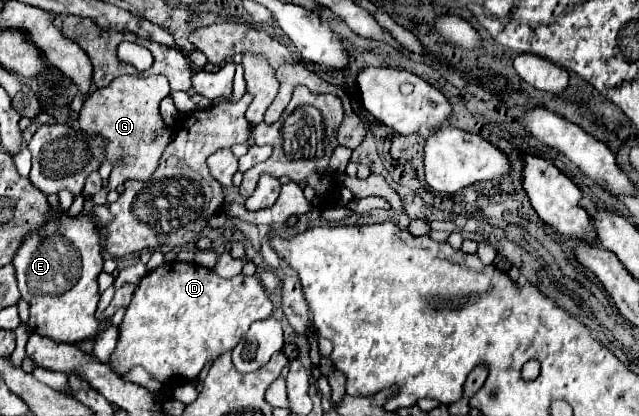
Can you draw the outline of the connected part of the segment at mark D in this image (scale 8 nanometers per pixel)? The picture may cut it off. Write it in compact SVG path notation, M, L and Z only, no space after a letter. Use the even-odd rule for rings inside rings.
M165 262L163 266L147 272L139 282L133 300L119 326L117 348L111 354L111 368L117 374L125 374L129 366L143 366L159 382L167 382L171 376L183 376L185 380L195 380L209 360L219 358L223 352L231 352L237 342L247 334L255 320L265 320L273 312L273 304L265 294L265 288L257 276L233 276L221 278L213 270L197 264Z

